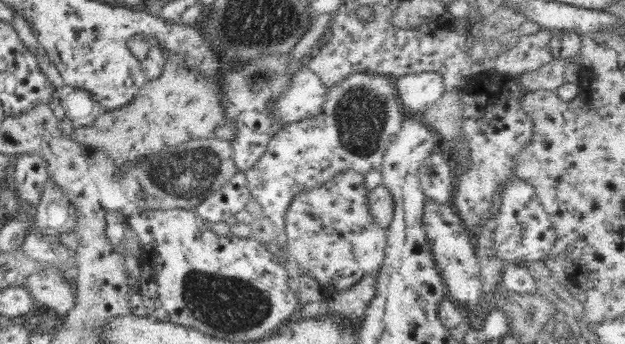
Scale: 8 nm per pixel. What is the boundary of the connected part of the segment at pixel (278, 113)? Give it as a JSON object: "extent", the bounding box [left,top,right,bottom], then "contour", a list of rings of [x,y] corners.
{"extent":[267,70,325,124],"contour":[[[295,70],[297,85],[269,101],[267,116],[279,124],[290,124],[321,113],[325,87],[311,70]]]}

